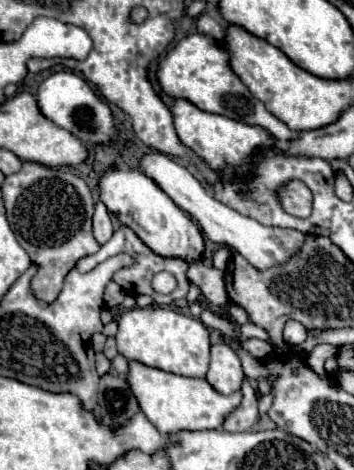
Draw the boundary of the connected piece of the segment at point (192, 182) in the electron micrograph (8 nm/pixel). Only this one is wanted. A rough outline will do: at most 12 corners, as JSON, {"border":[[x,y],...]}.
{"border":[[164,153],[138,169],[204,235],[256,269],[284,263],[304,233],[260,225],[216,201]]}

